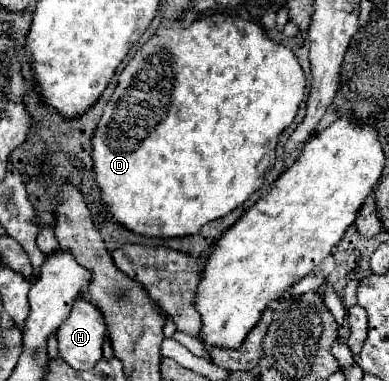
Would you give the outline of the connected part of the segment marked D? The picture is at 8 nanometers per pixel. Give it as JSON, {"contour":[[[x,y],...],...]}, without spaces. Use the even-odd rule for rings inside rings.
{"contour":[[[197,17],[187,27],[183,21],[165,21],[157,33],[135,53],[131,63],[119,75],[119,83],[107,101],[103,117],[93,135],[93,169],[95,181],[101,189],[101,201],[109,207],[111,219],[143,237],[185,237],[195,235],[205,223],[215,221],[239,207],[251,193],[255,193],[265,179],[265,173],[275,165],[275,149],[279,135],[293,123],[299,103],[303,101],[305,91],[305,73],[297,63],[289,47],[271,41],[259,23],[245,21],[241,17]]]}

